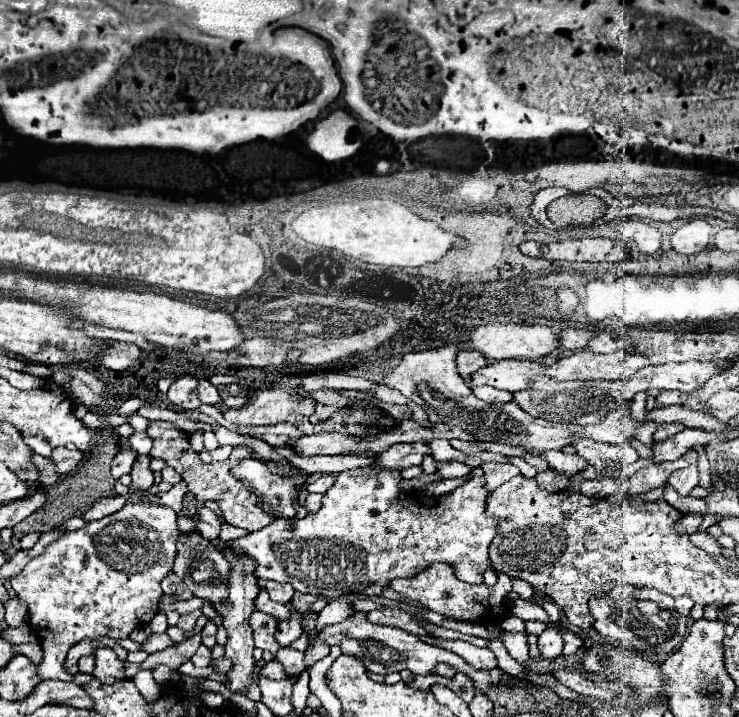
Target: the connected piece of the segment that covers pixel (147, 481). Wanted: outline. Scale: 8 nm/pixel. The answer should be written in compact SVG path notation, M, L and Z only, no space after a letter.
M139 456L135 460L133 470L131 470L131 478L133 478L131 490L137 492L137 494L149 492L149 488L155 484L153 482L153 472L149 470L149 460L151 460L151 456Z

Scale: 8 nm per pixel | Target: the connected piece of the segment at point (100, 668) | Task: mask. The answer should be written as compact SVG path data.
M99 646L93 652L95 658L95 670L93 676L105 684L113 684L113 682L121 682L123 680L123 662L119 662L119 658L115 656L115 652L111 648Z

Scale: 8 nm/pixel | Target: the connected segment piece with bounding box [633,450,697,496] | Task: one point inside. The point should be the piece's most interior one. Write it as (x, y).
(654, 476)

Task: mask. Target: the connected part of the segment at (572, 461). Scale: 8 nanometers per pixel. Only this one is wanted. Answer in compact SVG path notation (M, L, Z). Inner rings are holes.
M531 450L531 452L543 454L543 456L547 458L549 466L555 468L557 472L563 472L565 476L575 476L575 474L583 472L583 470L589 466L589 464L587 464L581 456L577 456L577 454L569 456L569 454L563 454L563 452L559 452L559 450L551 450L551 452L537 452L537 450Z

